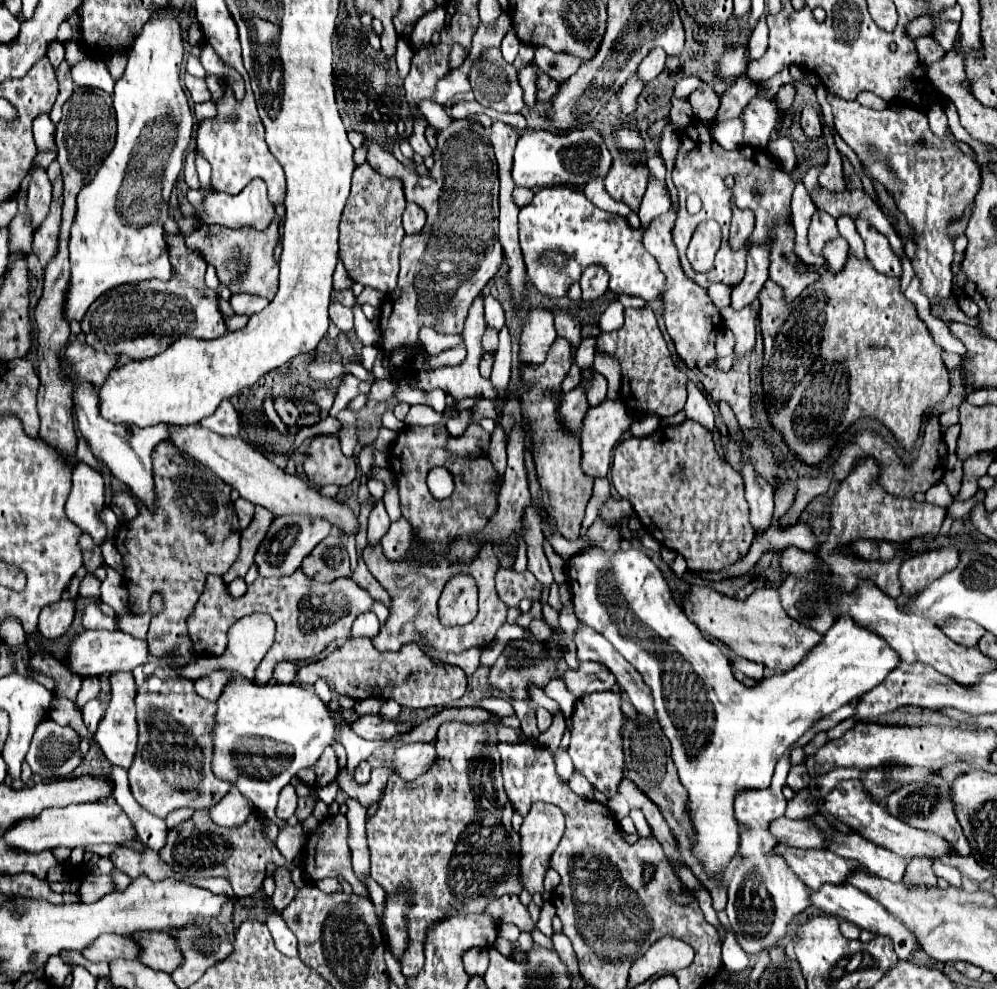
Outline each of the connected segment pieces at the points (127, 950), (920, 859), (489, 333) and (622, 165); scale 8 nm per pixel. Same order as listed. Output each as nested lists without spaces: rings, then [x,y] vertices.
[[[105,934],[95,940],[89,948],[83,950],[83,956],[91,962],[107,962],[115,958],[137,958],[137,944],[127,936],[113,936]]]
[[[913,856],[909,858],[909,864],[907,864],[907,876],[909,876],[909,884],[913,882],[913,886],[933,886],[937,884],[937,876],[933,872],[933,862],[935,860],[929,860],[925,856]]]
[[[487,328],[483,335],[483,353],[496,352],[498,348],[498,331]]]
[[[617,154],[613,160],[613,168],[605,178],[605,190],[611,198],[629,204],[633,212],[637,212],[647,188],[647,180],[649,170],[645,164],[633,164],[627,156]]]

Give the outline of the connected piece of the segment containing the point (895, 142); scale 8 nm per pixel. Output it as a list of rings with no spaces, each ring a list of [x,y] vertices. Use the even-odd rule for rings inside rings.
[[[827,92],[827,100],[833,108],[835,128],[841,138],[853,148],[871,176],[885,184],[897,200],[899,210],[915,228],[917,254],[911,264],[923,282],[923,292],[929,298],[949,296],[953,290],[953,240],[947,236],[947,226],[961,218],[965,206],[973,202],[979,190],[981,176],[977,164],[963,154],[951,138],[945,140],[931,134],[925,112],[917,108],[905,104],[901,112],[877,112],[863,108],[859,102],[841,100],[841,96],[831,92]]]

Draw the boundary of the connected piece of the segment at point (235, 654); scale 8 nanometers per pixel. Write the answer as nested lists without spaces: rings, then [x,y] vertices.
[[[249,614],[249,616],[243,616],[239,622],[235,622],[227,633],[228,646],[225,650],[225,654],[221,656],[215,656],[215,658],[205,658],[205,656],[197,656],[193,658],[193,664],[185,664],[185,668],[177,668],[177,674],[181,676],[187,676],[187,680],[197,680],[199,676],[207,676],[211,672],[217,672],[217,670],[235,670],[235,672],[241,672],[245,678],[253,680],[255,676],[255,668],[259,666],[259,662],[263,660],[263,656],[267,654],[267,650],[271,648],[273,644],[273,638],[275,638],[275,624],[273,624],[273,618],[271,616],[265,616],[265,614]]]

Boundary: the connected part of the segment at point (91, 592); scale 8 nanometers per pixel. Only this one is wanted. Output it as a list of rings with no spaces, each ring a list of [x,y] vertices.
[[[89,574],[87,578],[83,578],[83,582],[79,586],[79,594],[89,600],[99,600],[99,586],[101,586],[101,582],[97,578],[91,578],[91,574]]]

